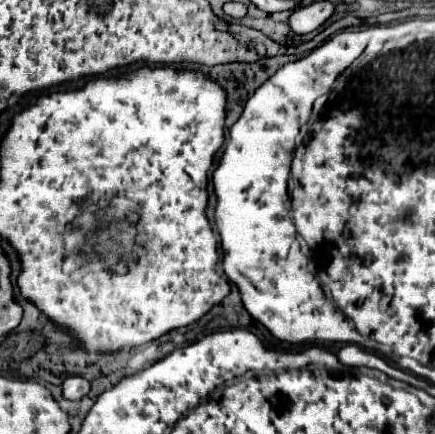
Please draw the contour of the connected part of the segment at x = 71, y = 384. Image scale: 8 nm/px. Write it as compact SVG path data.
M68 377L64 383L62 383L62 393L66 399L70 401L80 401L84 395L88 395L90 391L90 381L84 379L84 377Z

